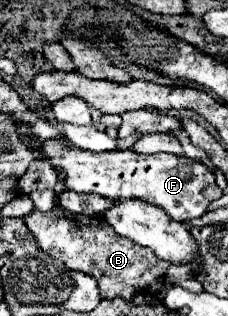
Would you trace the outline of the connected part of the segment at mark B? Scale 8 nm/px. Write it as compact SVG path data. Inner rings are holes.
M56 206L52 212L32 212L26 216L26 226L34 234L36 244L48 252L50 256L62 260L70 270L80 270L92 278L96 278L102 298L124 298L132 300L138 292L142 292L152 280L164 276L168 262L162 262L150 248L138 246L136 242L118 236L104 218L86 218L72 216L62 206Z

